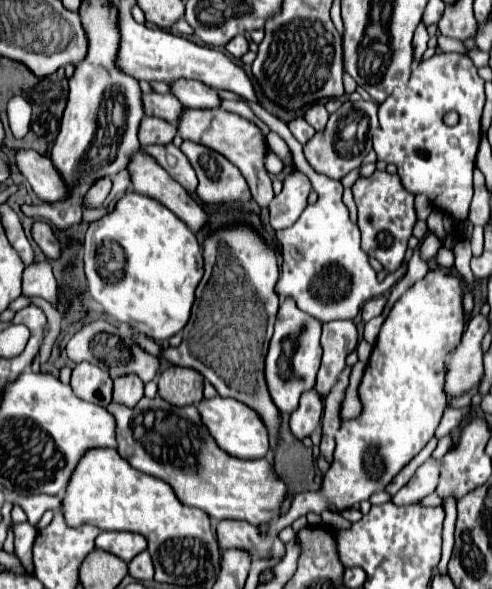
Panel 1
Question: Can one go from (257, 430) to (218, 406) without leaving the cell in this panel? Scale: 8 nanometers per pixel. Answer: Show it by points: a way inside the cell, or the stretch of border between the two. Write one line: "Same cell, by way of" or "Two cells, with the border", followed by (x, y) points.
Same cell, by way of (235, 425)

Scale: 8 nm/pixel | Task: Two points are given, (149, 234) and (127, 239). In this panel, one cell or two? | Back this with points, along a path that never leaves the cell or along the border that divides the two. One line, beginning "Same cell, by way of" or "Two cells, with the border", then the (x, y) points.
Same cell, by way of (140, 243)

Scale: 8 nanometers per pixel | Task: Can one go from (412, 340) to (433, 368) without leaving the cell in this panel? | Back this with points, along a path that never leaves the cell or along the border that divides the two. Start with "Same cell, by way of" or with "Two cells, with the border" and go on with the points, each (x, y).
Same cell, by way of (429, 349)

